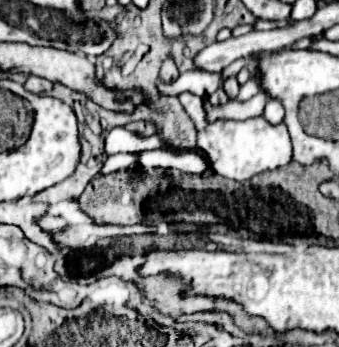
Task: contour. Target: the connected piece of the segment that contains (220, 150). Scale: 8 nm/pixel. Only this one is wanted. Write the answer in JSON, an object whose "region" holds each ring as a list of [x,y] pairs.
{"region":[[[182,93],[180,103],[190,115],[190,119],[194,121],[194,127],[198,133],[198,147],[206,151],[208,161],[218,175],[234,181],[246,181],[258,173],[284,167],[292,161],[292,143],[284,123],[270,125],[264,117],[248,119],[248,121],[220,119],[220,121],[208,123],[202,111],[202,97],[196,97],[192,93]]]}

